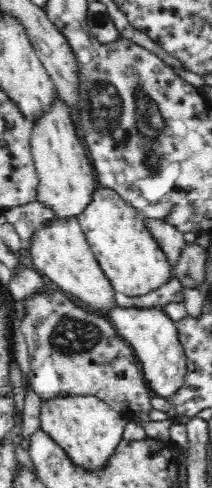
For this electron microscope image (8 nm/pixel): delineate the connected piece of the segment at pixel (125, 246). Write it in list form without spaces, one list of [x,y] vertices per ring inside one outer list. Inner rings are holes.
[[[95,190],[91,201],[76,216],[113,291],[127,297],[143,297],[161,289],[174,278],[174,263],[145,225],[143,210],[126,202],[115,190]]]

